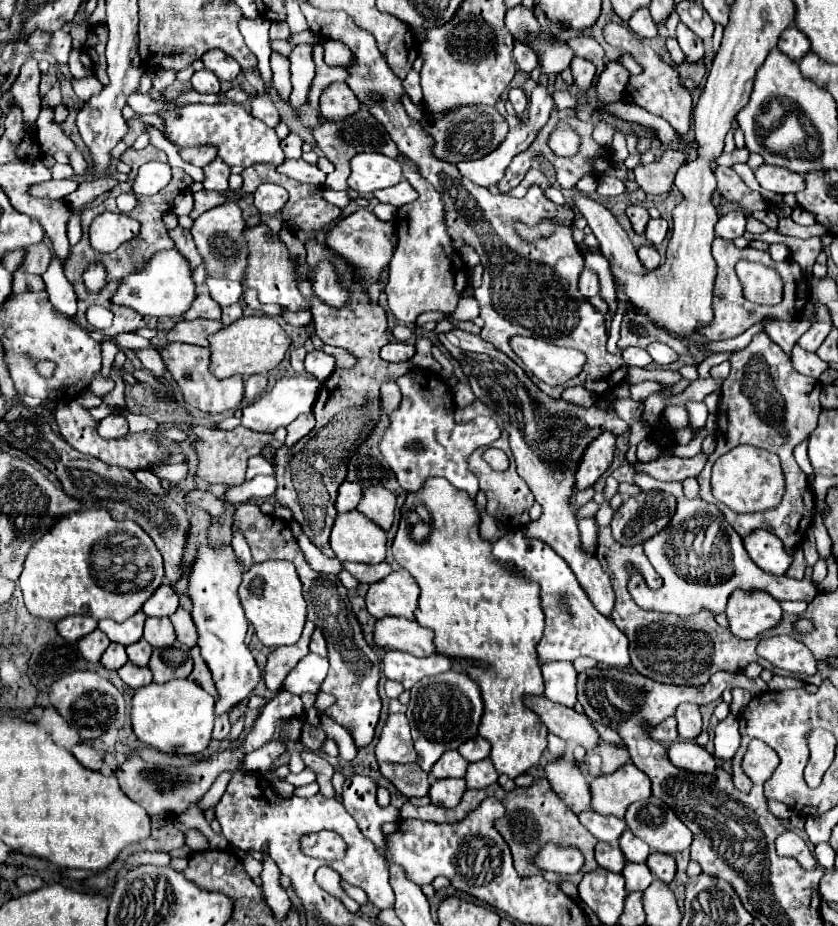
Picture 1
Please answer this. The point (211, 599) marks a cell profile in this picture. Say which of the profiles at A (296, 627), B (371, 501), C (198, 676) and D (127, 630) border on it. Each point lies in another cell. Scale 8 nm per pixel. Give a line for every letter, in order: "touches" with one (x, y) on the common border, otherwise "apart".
A: touches (240, 601)
B: apart
C: touches (208, 668)
D: apart

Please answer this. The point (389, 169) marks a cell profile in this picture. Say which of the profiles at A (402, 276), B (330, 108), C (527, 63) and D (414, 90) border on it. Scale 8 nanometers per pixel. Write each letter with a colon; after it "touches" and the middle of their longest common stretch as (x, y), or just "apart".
A: touches (400, 166)
B: apart
C: apart
D: apart

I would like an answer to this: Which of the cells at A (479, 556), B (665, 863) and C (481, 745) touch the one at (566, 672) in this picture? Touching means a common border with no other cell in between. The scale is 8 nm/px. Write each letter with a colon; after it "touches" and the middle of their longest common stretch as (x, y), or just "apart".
A: touches (542, 679)
B: apart
C: apart

